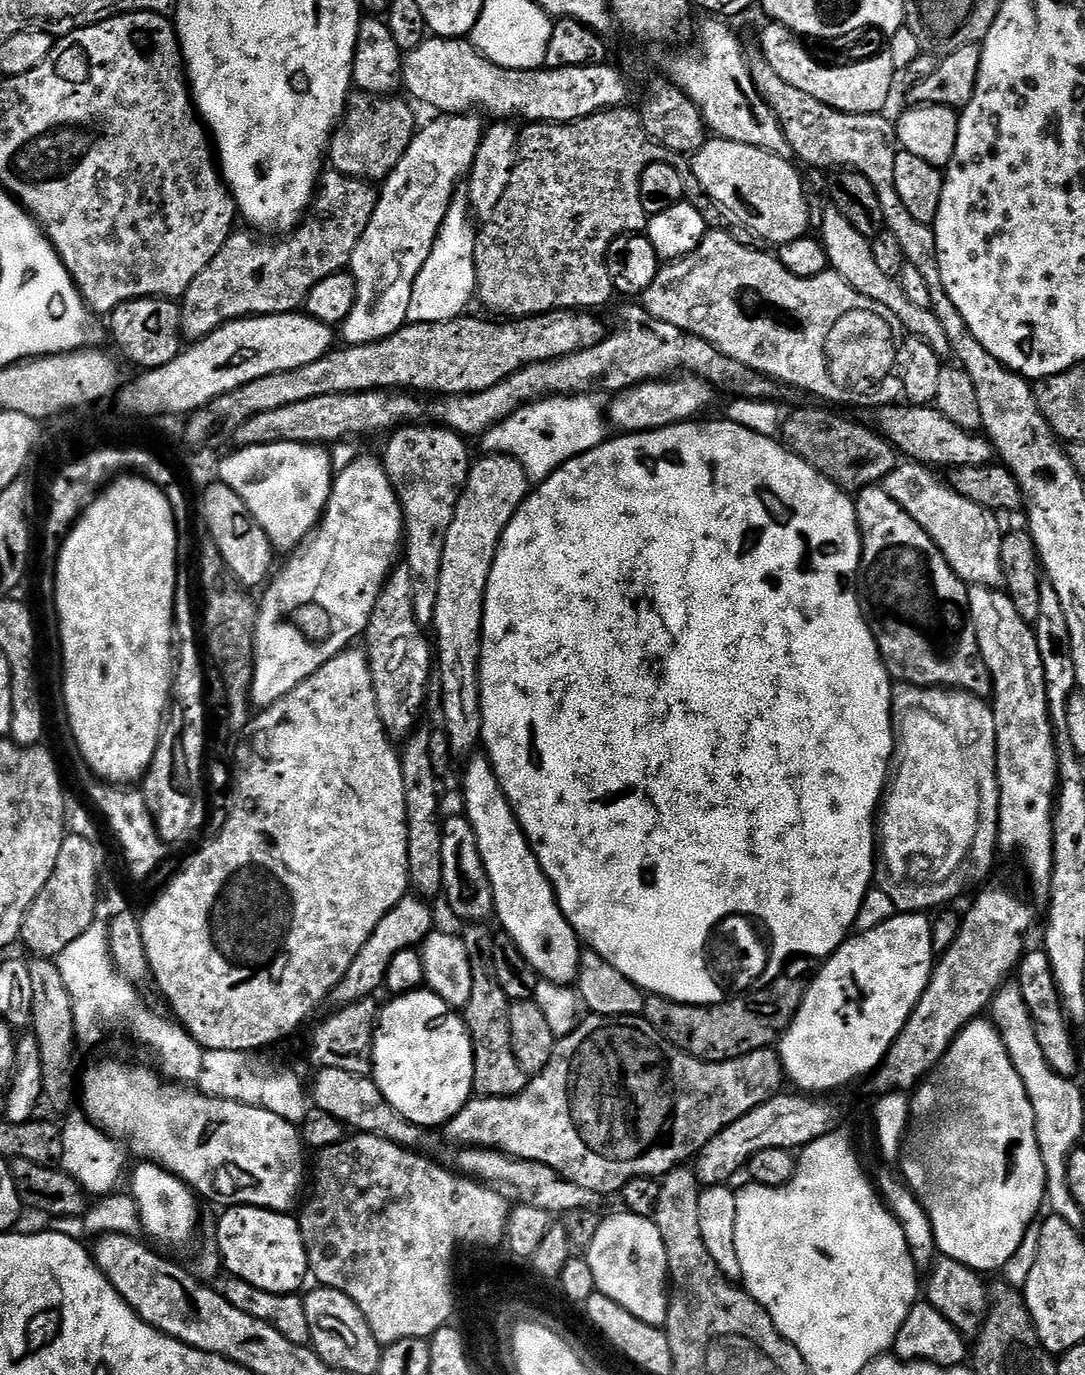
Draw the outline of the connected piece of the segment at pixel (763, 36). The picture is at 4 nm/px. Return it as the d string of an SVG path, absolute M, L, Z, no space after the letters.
M768 22L765 25L765 28L760 32L760 48L764 51L761 52L762 58L768 63L770 70L774 70L774 74L778 74L778 78L782 78L782 82L790 82L790 86L802 90L802 94L810 94L810 98L818 98L818 102L822 102L839 112L849 112L859 116L875 116L885 111L884 107L887 106L888 99L892 96L892 83L898 76L898 70L888 51L881 51L880 56L872 56L869 60L860 60L857 64L844 64L841 68L831 68L828 64L819 64L800 45L803 44L801 37L791 32L786 26L775 22Z

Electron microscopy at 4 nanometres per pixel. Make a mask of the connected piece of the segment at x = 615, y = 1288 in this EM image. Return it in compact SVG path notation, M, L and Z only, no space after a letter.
M619 1210L608 1216L596 1228L588 1244L586 1259L594 1270L596 1291L618 1302L634 1318L647 1324L664 1326L668 1323L670 1277L668 1251L655 1219L636 1216L633 1212Z

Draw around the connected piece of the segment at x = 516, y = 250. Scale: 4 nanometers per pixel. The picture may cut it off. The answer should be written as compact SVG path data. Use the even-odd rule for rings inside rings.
M597 114L587 120L576 120L573 124L546 124L532 122L520 134L520 150L516 168L512 171L510 186L506 186L506 194L502 194L502 202L494 210L491 220L479 229L476 237L476 270L477 284L475 295L482 300L492 313L500 318L523 318L541 312L558 312L561 310L600 310L600 307L614 296L614 289L608 273L608 248L613 240L625 234L640 234L647 229L650 217L642 210L640 197L640 160L639 131L632 132L628 124L619 120L619 115Z

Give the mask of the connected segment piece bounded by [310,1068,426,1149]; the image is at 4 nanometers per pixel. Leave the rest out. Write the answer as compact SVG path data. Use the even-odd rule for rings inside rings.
M322 1068L315 1073L316 1085L311 1085L310 1096L314 1101L315 1107L326 1114L334 1114L349 1129L356 1132L369 1132L375 1136L386 1138L395 1144L401 1144L404 1148L415 1149L416 1144L420 1144L426 1136L425 1129L420 1128L414 1122L402 1118L386 1102L382 1090L378 1090L375 1080L368 1076L350 1074L346 1070L337 1068Z

